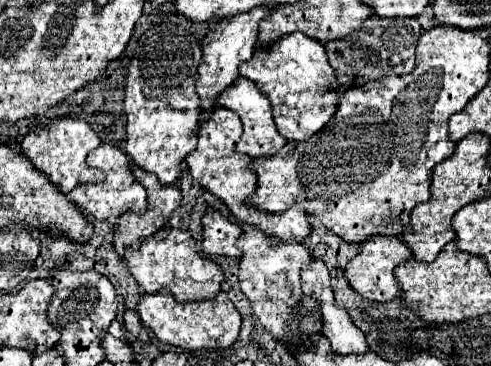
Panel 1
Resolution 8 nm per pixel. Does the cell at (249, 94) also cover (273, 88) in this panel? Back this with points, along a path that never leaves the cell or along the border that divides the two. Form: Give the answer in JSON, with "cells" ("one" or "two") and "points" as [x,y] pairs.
{"cells":"two","points":[[239,75],[245,76],[254,84],[257,84],[260,92],[270,99],[272,116],[278,132],[284,138],[287,138],[287,141]]}

